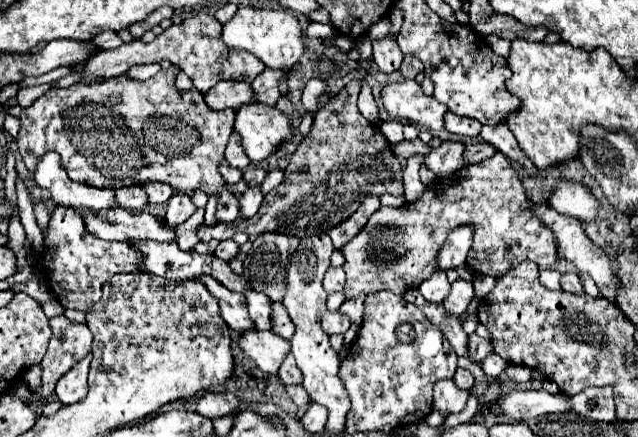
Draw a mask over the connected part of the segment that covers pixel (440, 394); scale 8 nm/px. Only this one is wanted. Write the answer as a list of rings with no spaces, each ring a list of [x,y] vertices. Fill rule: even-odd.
[[[442,379],[434,387],[434,407],[444,413],[460,413],[466,407],[470,391],[456,387],[452,379]]]

